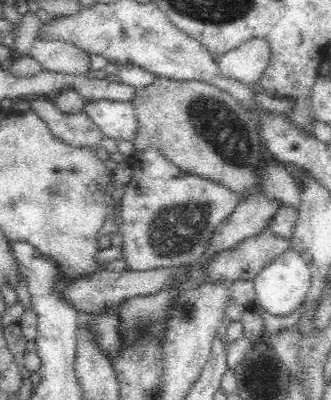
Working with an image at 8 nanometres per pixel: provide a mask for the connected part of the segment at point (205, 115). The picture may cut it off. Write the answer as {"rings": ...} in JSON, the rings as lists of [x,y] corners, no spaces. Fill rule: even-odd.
{"rings":[[[156,76],[148,86],[134,88],[130,102],[136,115],[136,130],[132,138],[136,151],[156,149],[184,173],[224,186],[234,195],[264,195],[262,172],[269,162],[269,156],[264,158],[262,154],[264,147],[261,128],[259,122],[251,117],[248,107],[240,104],[231,94],[220,87],[196,79],[181,81]]]}

